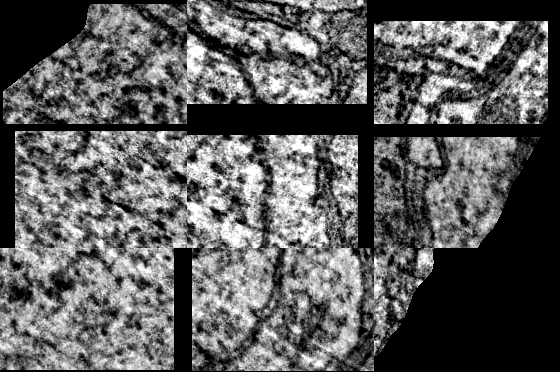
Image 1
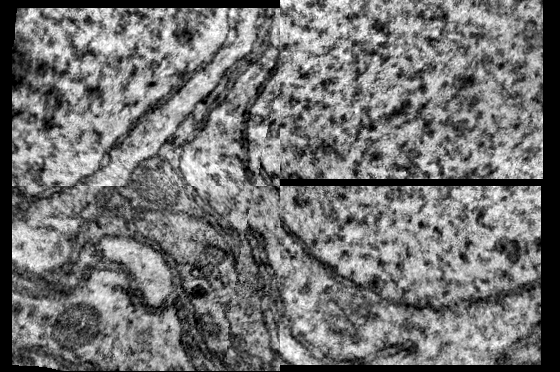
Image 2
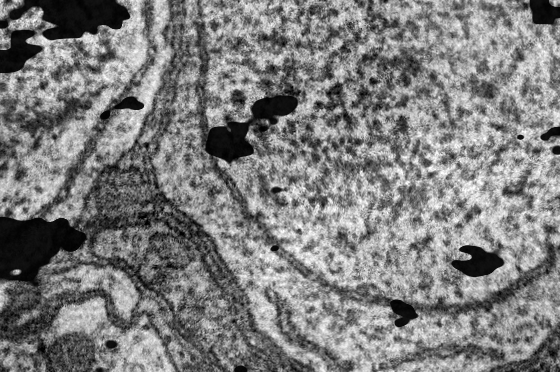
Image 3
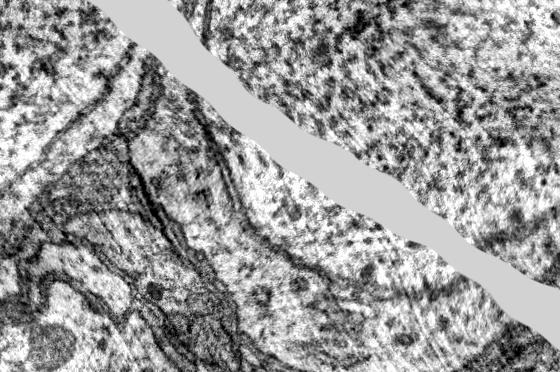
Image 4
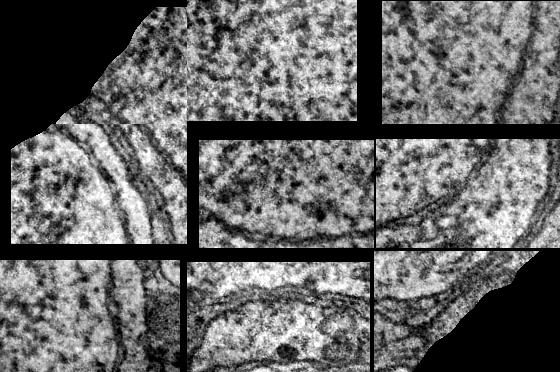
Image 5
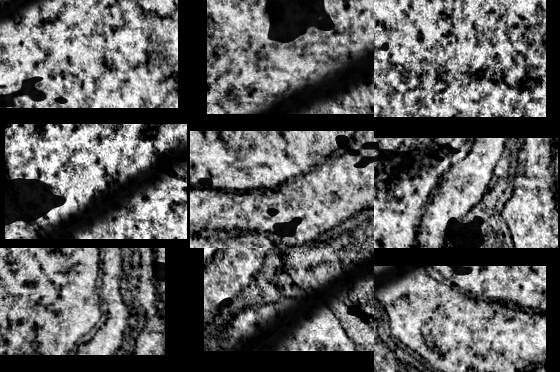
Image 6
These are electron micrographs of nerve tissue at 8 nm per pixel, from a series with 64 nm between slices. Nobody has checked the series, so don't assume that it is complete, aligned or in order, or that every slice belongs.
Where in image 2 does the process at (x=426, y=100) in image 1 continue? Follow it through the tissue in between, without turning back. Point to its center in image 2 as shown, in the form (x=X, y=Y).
(x=151, y=273)

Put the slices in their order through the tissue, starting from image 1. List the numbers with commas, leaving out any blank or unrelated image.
1, 5, 4, 2, 3, 6

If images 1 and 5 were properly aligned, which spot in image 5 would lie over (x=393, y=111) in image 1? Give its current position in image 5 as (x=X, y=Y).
(x=220, y=366)

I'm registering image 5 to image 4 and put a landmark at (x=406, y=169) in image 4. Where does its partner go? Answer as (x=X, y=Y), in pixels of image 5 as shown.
(x=381, y=145)

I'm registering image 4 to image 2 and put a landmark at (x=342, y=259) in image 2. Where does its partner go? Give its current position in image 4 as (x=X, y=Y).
(x=333, y=262)

